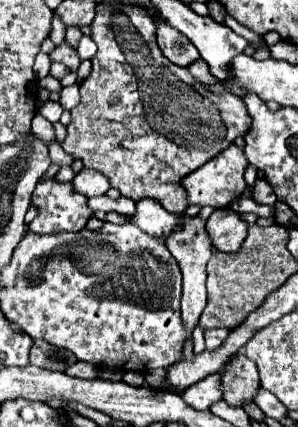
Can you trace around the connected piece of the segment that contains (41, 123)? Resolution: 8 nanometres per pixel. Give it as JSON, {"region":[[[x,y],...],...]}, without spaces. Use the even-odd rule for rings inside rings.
{"region":[[[37,114],[37,116],[33,118],[33,128],[31,128],[31,132],[33,132],[35,138],[41,138],[47,146],[49,146],[51,142],[55,142],[53,124],[51,124],[47,118],[43,118],[41,114]]]}

